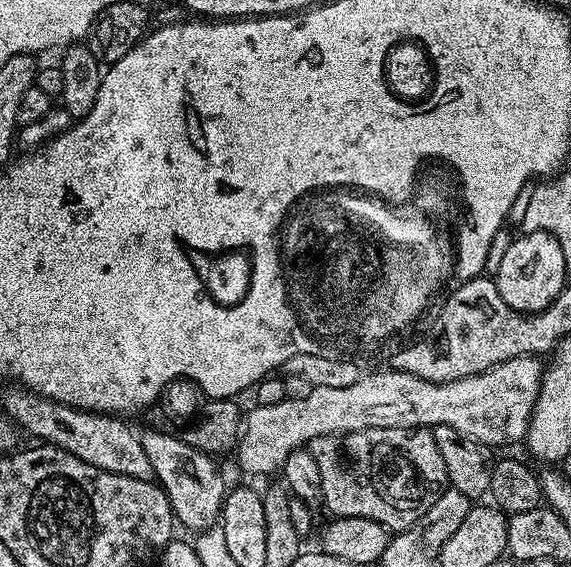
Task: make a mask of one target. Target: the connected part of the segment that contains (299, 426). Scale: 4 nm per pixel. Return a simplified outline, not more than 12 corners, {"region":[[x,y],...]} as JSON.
{"region":[[519,355],[431,383],[361,374],[302,401],[253,406],[234,448],[279,472],[323,435],[450,425],[481,445],[521,442],[541,360]]}

